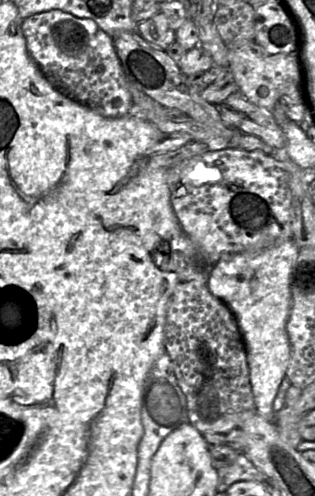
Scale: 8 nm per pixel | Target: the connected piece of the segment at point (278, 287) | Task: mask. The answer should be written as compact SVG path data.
M294 239L258 251L223 255L211 268L209 291L232 311L242 335L257 411L273 421L273 401L286 376L290 342L286 330L291 298L291 278L299 250Z

